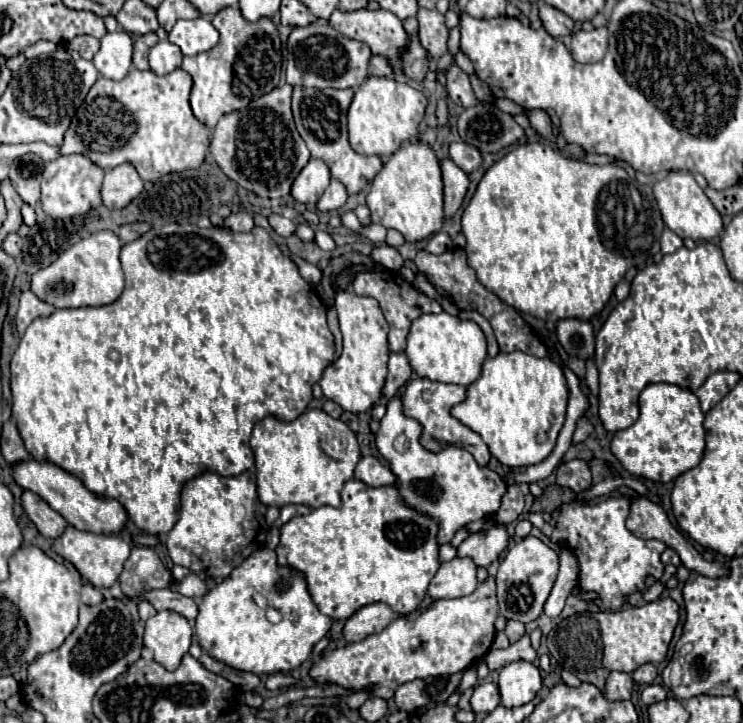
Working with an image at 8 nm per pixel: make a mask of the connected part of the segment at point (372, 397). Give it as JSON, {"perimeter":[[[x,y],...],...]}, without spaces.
{"perimeter":[[[339,291],[335,297],[335,309],[343,333],[343,351],[321,375],[321,389],[327,399],[335,401],[349,413],[363,413],[381,399],[381,389],[387,377],[387,321],[379,303],[373,297],[359,297],[351,291]]]}

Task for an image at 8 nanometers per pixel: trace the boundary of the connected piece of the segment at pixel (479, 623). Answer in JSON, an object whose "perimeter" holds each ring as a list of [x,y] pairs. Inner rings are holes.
{"perimeter":[[[495,577],[479,583],[475,593],[459,599],[433,601],[423,611],[399,615],[381,633],[373,633],[359,643],[345,645],[343,649],[325,651],[319,663],[311,667],[315,681],[339,683],[355,691],[375,685],[373,693],[381,699],[391,699],[395,689],[413,679],[425,679],[429,675],[451,675],[471,667],[485,657],[495,639],[495,619],[499,617],[499,605],[495,597]]]}

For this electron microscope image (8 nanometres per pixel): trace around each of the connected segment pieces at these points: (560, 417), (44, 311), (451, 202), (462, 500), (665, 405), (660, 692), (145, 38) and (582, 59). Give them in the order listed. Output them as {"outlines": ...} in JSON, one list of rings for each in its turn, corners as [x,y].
{"outlines":[[[[523,351],[487,357],[481,377],[467,387],[467,399],[451,409],[451,415],[481,435],[491,455],[509,467],[541,463],[555,447],[565,421],[567,385],[563,371],[549,357],[533,357]]],[[[23,291],[23,293],[21,293],[19,311],[17,311],[17,317],[15,317],[19,337],[25,333],[25,329],[29,327],[29,323],[31,323],[35,317],[51,315],[53,311],[55,311],[55,307],[53,307],[53,305],[47,305],[45,301],[39,301],[39,297],[35,297],[35,293]]],[[[441,159],[439,161],[439,169],[441,169],[441,177],[443,177],[445,217],[449,219],[461,207],[463,197],[465,197],[467,187],[469,187],[469,179],[451,159]]],[[[393,397],[387,403],[387,413],[379,425],[381,427],[375,435],[375,445],[389,463],[389,469],[395,473],[395,487],[399,489],[405,505],[419,509],[419,513],[427,513],[427,517],[435,517],[435,523],[439,525],[439,545],[449,543],[453,535],[471,521],[489,519],[497,513],[501,497],[507,491],[507,483],[503,481],[501,491],[501,477],[493,469],[477,465],[473,455],[465,449],[453,445],[441,449],[439,453],[423,449],[419,443],[421,425],[415,419],[403,415],[399,397]]],[[[671,383],[647,385],[639,395],[639,419],[631,427],[617,431],[611,441],[611,453],[629,473],[661,483],[693,469],[701,461],[703,451],[705,429],[699,399],[693,391]]],[[[647,685],[647,687],[643,689],[643,693],[641,693],[641,701],[643,701],[645,705],[659,703],[659,701],[663,701],[665,697],[667,697],[667,691],[665,691],[665,687],[661,687],[661,685]]],[[[145,33],[145,35],[139,35],[135,39],[135,43],[133,43],[133,65],[137,69],[149,69],[147,53],[157,43],[159,43],[159,37],[155,33]]],[[[607,27],[593,31],[577,31],[571,41],[571,55],[577,63],[597,63],[607,51]]]]}

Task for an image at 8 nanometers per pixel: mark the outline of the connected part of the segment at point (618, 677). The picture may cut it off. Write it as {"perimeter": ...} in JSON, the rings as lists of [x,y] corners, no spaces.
{"perimeter":[[[613,671],[607,677],[607,685],[605,685],[605,697],[609,701],[625,701],[631,697],[633,691],[633,679],[629,673],[621,673],[621,671]]]}

